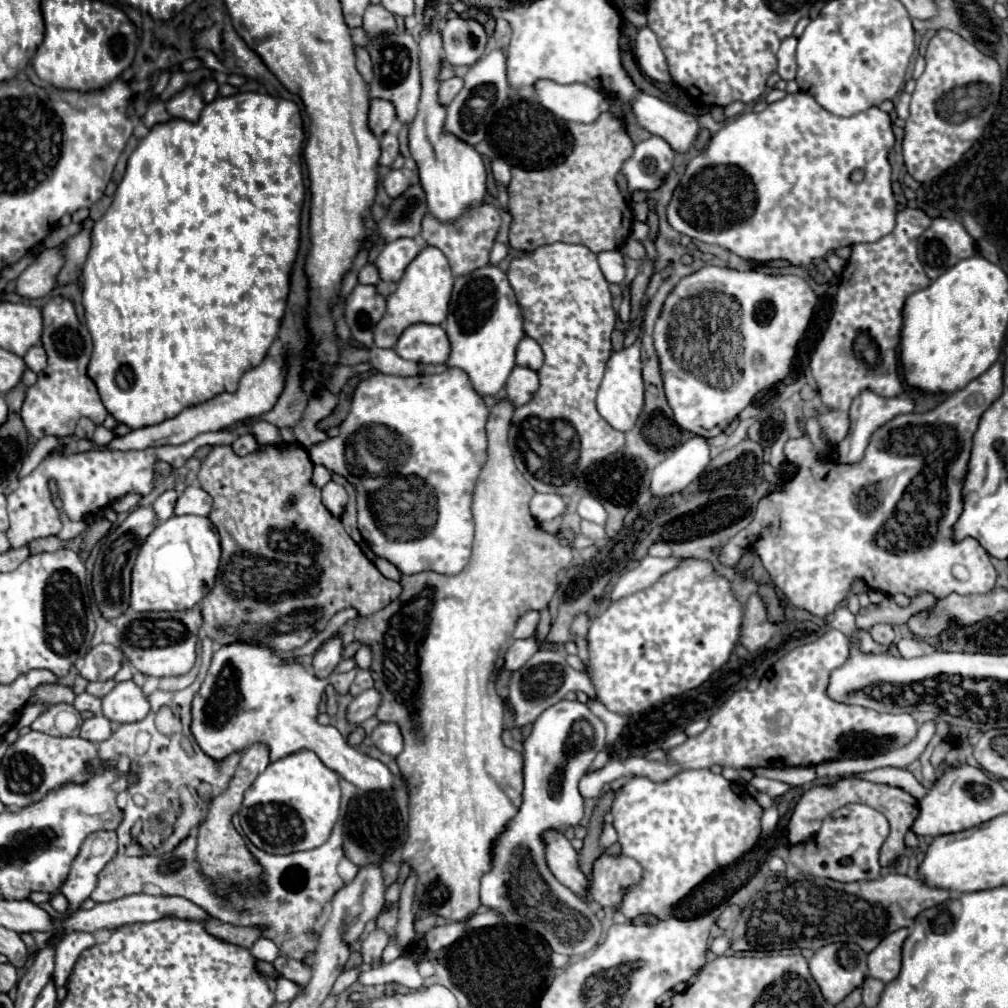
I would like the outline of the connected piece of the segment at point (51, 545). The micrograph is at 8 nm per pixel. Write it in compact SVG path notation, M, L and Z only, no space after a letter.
M47 536L47 538L41 538L41 540L33 540L29 544L29 548L31 548L31 554L39 554L39 552L55 552L63 544L65 542L59 540L57 536Z

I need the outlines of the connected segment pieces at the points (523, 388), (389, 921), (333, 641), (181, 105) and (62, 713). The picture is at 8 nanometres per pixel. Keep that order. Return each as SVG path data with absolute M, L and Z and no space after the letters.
M515 366L505 382L507 390L507 402L513 406L523 406L533 398L533 392L537 392L537 372L525 366Z
M397 904L389 912L381 912L377 918L377 928L387 930L389 934L395 932L395 926L397 926Z
M331 636L315 654L313 654L313 672L317 678L327 678L343 656L341 636Z
M205 80L199 86L187 86L181 94L173 96L167 102L167 112L173 118L181 118L187 122L197 122L201 110L217 98L217 82Z
M53 704L37 716L31 728L45 732L49 736L78 736L82 724L80 712L71 704Z

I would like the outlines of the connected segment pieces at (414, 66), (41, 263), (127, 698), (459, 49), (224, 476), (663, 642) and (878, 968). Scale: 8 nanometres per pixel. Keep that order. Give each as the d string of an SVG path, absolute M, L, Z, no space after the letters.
M361 28L351 30L353 44L367 46L373 58L373 80L367 82L371 98L389 100L395 106L397 120L401 124L411 124L417 114L417 104L421 96L421 74L419 74L419 46L411 34L393 34L381 36L377 40L369 40Z
M51 248L43 250L37 260L21 272L17 278L17 288L15 292L23 298L43 298L55 288L55 278L57 272L63 266L63 254L61 248Z
M119 682L103 700L103 716L117 724L139 722L149 712L149 702L135 682Z
M451 18L441 28L445 60L451 66L471 66L485 54L487 32L483 26L469 18Z
M301 444L263 446L247 456L237 456L231 446L213 446L203 458L197 478L201 488L213 498L209 520L221 536L217 580L213 590L201 600L207 636L215 644L245 642L267 646L279 654L291 652L321 632L339 610L353 606L361 616L371 616L401 594L399 582L385 578L351 540L341 520L323 506L321 490L313 484L311 476L313 462Z
M683 558L679 562L677 568L669 570L667 574L663 574L653 586L641 590L641 592L635 592L631 596L625 596L613 604L609 604L603 612L599 612L599 616L593 620L591 628L589 628L589 634L587 634L587 650L589 650L589 660L587 660L587 666L585 666L585 672L589 676L589 680L593 682L595 686L595 692L597 692L597 700L607 706L607 710L615 712L615 714L621 714L621 716L631 716L631 714L637 714L637 712L643 712L647 708L651 708L653 704L659 704L663 698L669 698L669 696L679 696L681 692L687 692L689 688L697 688L697 684L703 684L717 668L721 668L721 664L725 664L725 660L729 660L735 644L739 642L739 636L741 636L741 618L743 618L743 606L739 602L739 598L735 596L735 592L731 590L731 584L725 576L719 576L715 570L713 570L713 564L709 560L701 560L701 558Z
M899 928L897 932L885 936L877 944L877 948L873 948L867 954L871 978L877 978L885 984L897 978L897 972L901 970L901 944L903 944L907 934L909 934L907 928Z

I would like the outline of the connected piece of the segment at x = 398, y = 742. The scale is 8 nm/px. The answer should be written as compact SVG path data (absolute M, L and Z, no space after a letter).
M379 724L373 732L371 732L371 740L373 744L387 756L397 756L403 748L403 740L401 740L401 732L397 728L397 724Z

